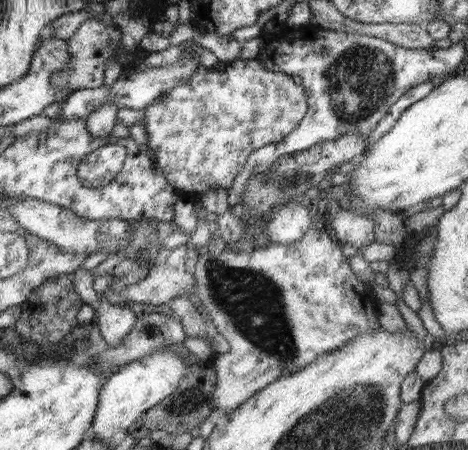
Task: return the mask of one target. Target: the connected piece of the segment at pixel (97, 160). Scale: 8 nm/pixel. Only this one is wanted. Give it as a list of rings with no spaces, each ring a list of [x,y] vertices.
[[[106,144],[82,158],[77,175],[88,188],[101,187],[112,182],[123,167],[127,149],[121,144]]]

